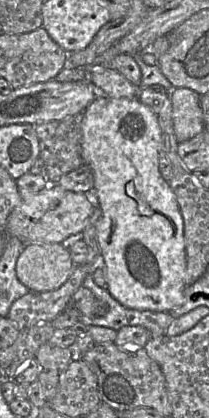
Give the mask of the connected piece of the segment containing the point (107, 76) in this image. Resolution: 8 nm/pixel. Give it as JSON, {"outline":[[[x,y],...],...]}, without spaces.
{"outline":[[[93,65],[89,81],[111,98],[139,98],[139,86],[133,85],[115,69]]]}

